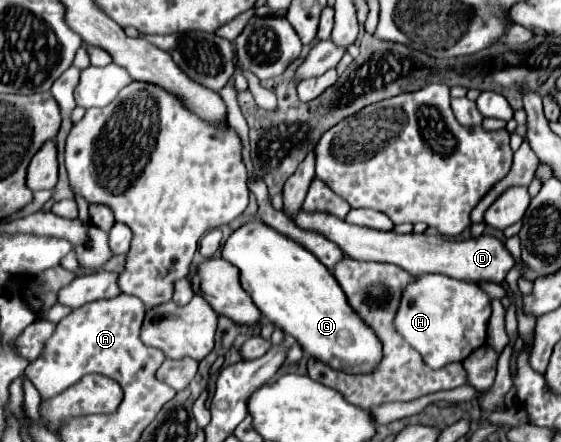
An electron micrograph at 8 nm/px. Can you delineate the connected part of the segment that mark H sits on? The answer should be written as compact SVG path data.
M422 274L414 284L404 288L396 326L404 340L420 352L430 368L442 368L452 362L462 362L486 342L490 314L490 298L478 284L444 274Z

